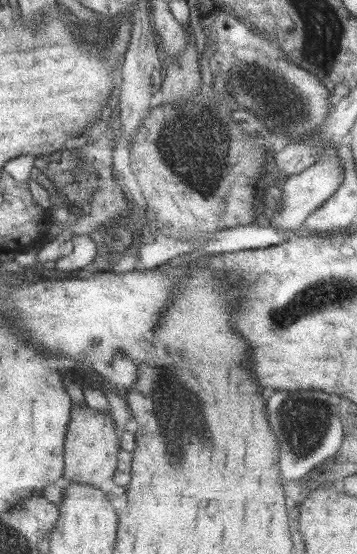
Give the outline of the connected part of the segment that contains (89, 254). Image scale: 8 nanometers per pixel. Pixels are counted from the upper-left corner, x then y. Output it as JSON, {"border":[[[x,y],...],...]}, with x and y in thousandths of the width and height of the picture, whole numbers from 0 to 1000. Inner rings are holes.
{"border":[[[204,422],[204,455],[151,471],[151,484],[168,489],[227,487],[249,480],[277,458],[277,431],[266,426]]]}

